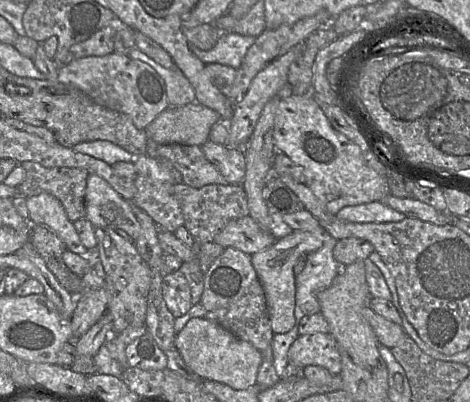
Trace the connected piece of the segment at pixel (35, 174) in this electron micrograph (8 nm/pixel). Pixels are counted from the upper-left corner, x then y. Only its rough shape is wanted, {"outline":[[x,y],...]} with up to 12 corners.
{"outline":[[20,164],[27,198],[49,193],[71,222],[85,218],[88,171]]}

